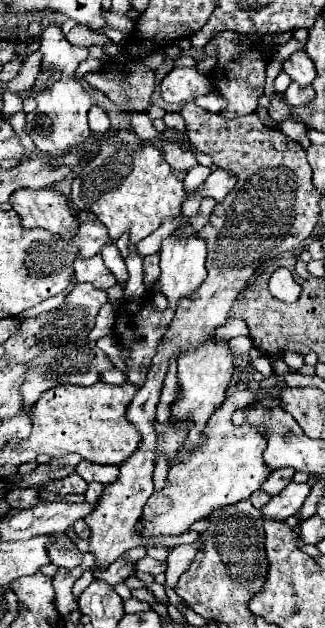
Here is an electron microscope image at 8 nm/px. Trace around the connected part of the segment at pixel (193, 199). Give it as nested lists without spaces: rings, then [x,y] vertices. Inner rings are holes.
[[[197,190],[192,196],[189,196],[186,199],[187,201],[184,201],[182,204],[181,213],[184,216],[184,218],[191,218],[197,214],[197,210],[203,198],[196,192]]]

